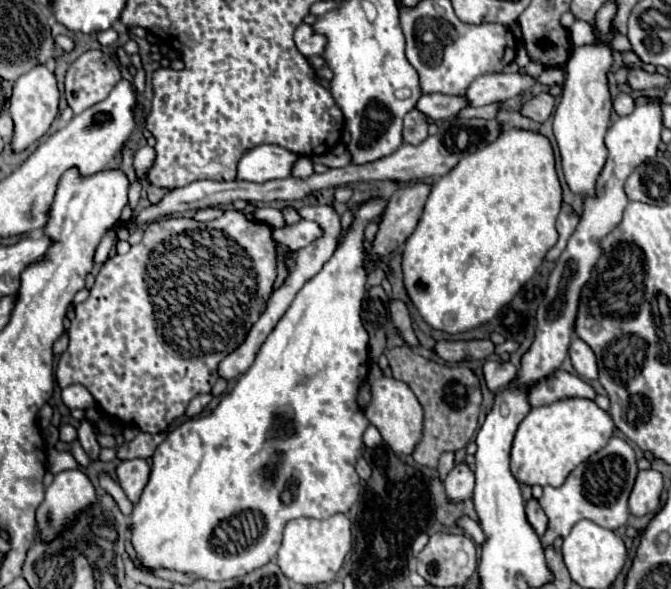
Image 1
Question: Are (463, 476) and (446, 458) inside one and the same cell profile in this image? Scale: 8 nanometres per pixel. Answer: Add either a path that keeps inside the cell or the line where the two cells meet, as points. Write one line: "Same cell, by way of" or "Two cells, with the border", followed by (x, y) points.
Two cells, with the border (443, 482), (447, 478), (447, 475), (455, 468), (456, 464)

